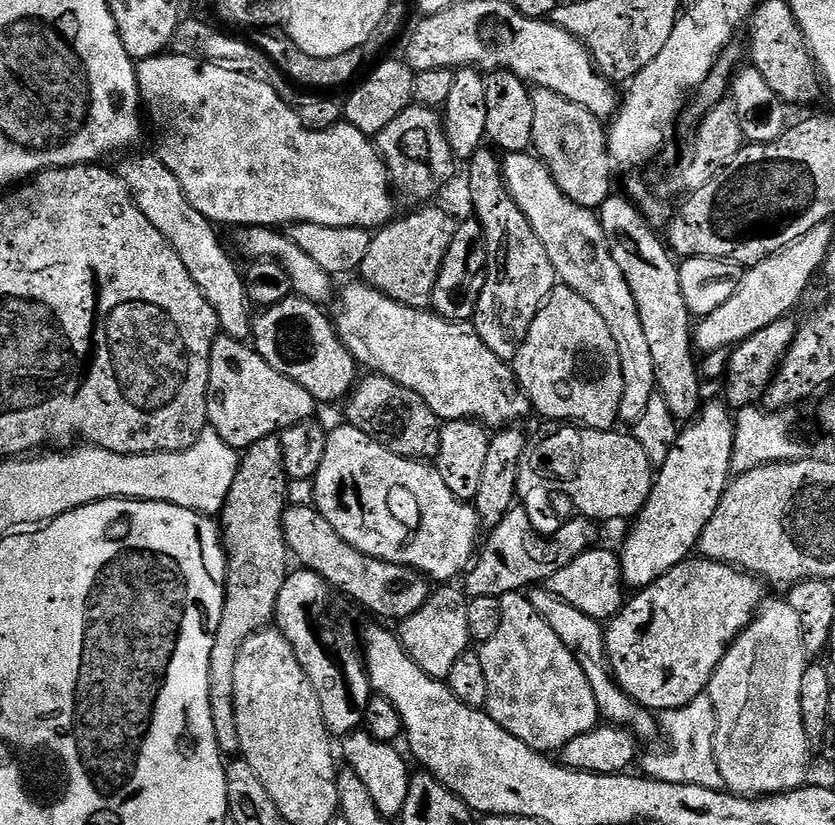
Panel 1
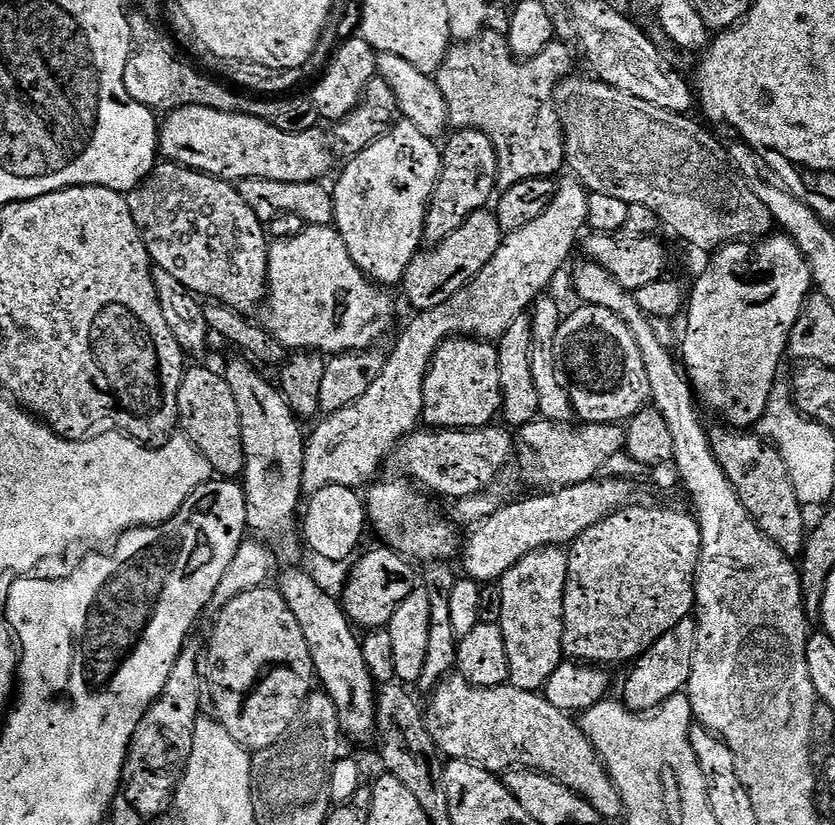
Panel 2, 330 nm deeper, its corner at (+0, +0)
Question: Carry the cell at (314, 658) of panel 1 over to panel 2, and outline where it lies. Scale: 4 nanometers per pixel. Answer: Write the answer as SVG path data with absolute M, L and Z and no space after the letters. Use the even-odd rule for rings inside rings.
M387 546L379 547L364 557L361 555L351 565L352 573L344 584L344 612L360 630L387 629L390 618L394 618L394 610L398 610L398 606L402 606L405 598L418 587L418 572L412 569L415 567L408 557Z

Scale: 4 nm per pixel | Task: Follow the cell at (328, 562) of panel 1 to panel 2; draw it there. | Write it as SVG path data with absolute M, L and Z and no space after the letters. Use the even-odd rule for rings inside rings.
M189 367L182 378L182 386L178 386L178 421L179 431L210 462L213 473L220 478L236 478L244 470L244 447L242 446L242 418L238 418L238 402L234 402L234 390L230 390L230 382L219 371L212 368Z

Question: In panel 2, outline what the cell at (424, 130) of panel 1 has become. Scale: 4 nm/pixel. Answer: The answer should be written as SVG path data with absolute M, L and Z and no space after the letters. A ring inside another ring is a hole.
M182 105L163 117L158 128L158 152L165 161L229 182L246 178L270 178L270 182L320 182L331 170L334 157L329 137L320 131L319 127L314 127L302 134L286 134L286 130L278 130L278 126L262 117Z

